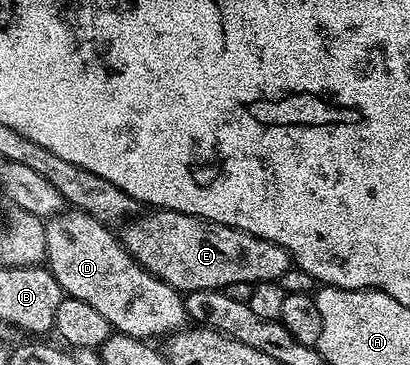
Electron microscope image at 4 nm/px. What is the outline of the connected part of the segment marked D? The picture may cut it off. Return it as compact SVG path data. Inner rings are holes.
M65 208L61 214L55 214L53 218L47 219L44 227L48 249L46 265L51 270L54 280L58 280L67 297L83 300L84 303L91 304L99 314L106 316L113 331L135 338L156 340L152 338L163 339L185 325L186 315L181 291L158 280L158 276L146 272L146 268L142 268L136 263L134 256L130 256L130 252L117 235L108 231L111 229L105 223L94 220L94 216L81 210Z

